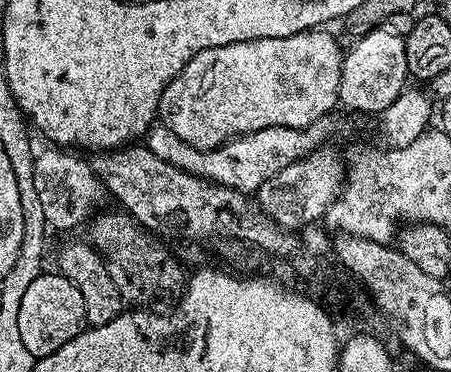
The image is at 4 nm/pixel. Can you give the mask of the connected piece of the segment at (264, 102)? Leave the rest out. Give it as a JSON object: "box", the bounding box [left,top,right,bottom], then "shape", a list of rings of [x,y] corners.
{"box":[159,30,345,148],"shape":[[[308,30],[298,32],[292,36],[266,36],[260,40],[246,40],[245,42],[233,42],[229,46],[217,46],[206,48],[195,55],[186,66],[179,71],[165,86],[159,103],[159,116],[165,118],[168,128],[173,130],[179,138],[189,142],[194,148],[216,148],[225,143],[226,140],[234,140],[237,136],[243,136],[246,132],[255,132],[258,128],[267,128],[271,124],[285,126],[286,128],[304,128],[313,122],[330,117],[331,111],[339,104],[339,83],[341,82],[341,70],[343,69],[343,58],[345,52],[327,30]]]}

